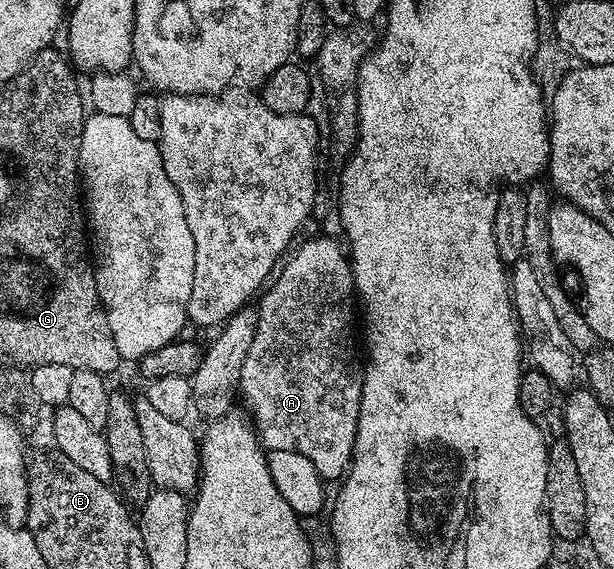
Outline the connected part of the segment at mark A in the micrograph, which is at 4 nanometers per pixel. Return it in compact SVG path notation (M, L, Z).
M318 236L315 240L306 240L302 245L300 244L289 253L288 259L281 265L280 271L273 277L272 283L261 293L260 299L257 301L258 321L252 338L252 346L248 346L248 354L244 358L244 364L238 375L240 400L241 403L242 400L246 403L247 410L245 409L245 411L252 417L252 423L257 431L258 439L262 442L263 449L296 450L296 454L304 454L304 458L308 458L308 462L312 462L312 466L316 466L316 470L322 475L323 481L343 479L350 467L350 460L354 457L364 371L361 363L354 364L354 312L356 316L354 272L350 268L350 257L347 249L341 243L338 245L336 241L329 240L326 236Z

